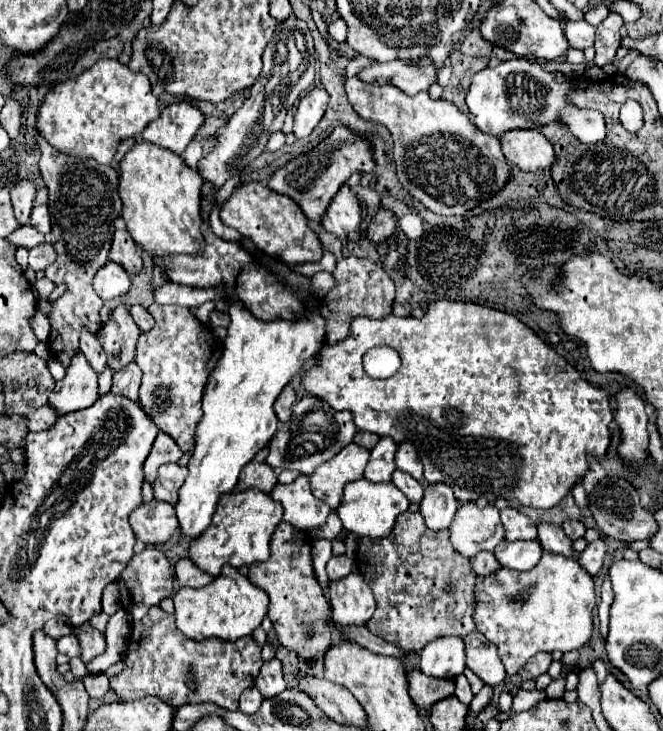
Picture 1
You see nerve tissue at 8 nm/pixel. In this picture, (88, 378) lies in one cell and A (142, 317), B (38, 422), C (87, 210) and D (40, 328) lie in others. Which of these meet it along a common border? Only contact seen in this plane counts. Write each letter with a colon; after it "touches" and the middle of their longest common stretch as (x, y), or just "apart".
A: apart
B: touches (53, 409)
C: touches (71, 358)
D: apart

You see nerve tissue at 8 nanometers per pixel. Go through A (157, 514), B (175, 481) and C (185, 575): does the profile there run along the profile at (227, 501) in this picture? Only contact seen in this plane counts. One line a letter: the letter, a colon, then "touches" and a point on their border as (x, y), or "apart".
A: apart
B: apart
C: touches (200, 568)

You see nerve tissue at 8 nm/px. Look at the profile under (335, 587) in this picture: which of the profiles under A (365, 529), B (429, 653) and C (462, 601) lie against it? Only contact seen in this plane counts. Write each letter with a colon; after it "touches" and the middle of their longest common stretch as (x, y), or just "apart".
A: apart
B: apart
C: touches (370, 590)

